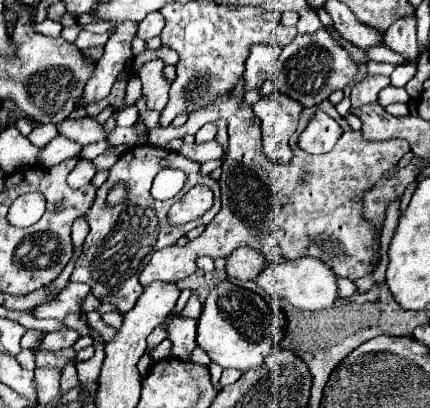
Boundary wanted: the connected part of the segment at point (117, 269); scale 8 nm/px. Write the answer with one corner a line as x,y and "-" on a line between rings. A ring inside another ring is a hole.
140,144
140,146
132,146
128,152
124,152
120,156
120,160
110,168
110,176
108,180
98,188
98,196
92,204
92,208
86,214
86,220
90,224
90,234
84,242
84,252
76,262
74,274
72,274
72,282
84,282
90,286
90,292
100,300
100,302
108,302
116,306
116,312
126,314
130,308
134,308
136,300
142,294
142,286
138,282
138,276
142,272
142,268
150,262
150,256
166,246
176,244
176,240
180,236
184,236
188,230
200,226
200,224
208,224
220,210
220,186
216,180
212,180
210,176
202,176
200,174
200,164
194,160
184,158
178,152
172,152
168,148
154,148
150,144
-
162,168
178,168
186,174
186,182
184,188
192,188
196,184
206,184
212,188
214,192
214,204
212,208
182,226
172,226
166,218
170,206
174,204
174,200
168,202
160,202
154,200
150,194
150,186
154,176
162,170
-
116,184
124,184
128,198
124,204
118,206
110,206
106,204
106,196
108,192
116,186

